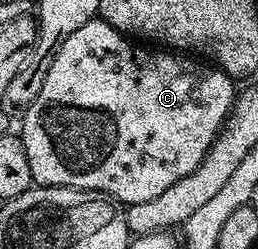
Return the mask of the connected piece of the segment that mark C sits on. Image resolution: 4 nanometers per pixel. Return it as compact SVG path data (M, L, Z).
M101 19L84 23L64 39L64 47L56 51L56 59L48 67L40 95L23 112L20 136L34 185L88 189L123 206L148 203L196 171L230 116L236 96L234 85L235 78L213 63L135 43Z

